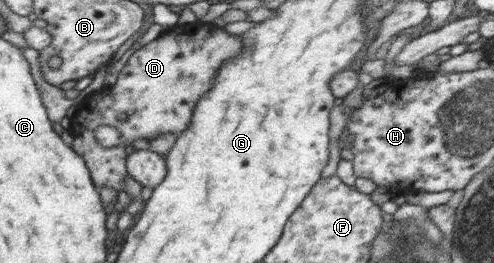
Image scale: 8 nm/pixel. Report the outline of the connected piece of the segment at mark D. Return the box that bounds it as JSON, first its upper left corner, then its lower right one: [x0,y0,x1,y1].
[69,26,243,191]

